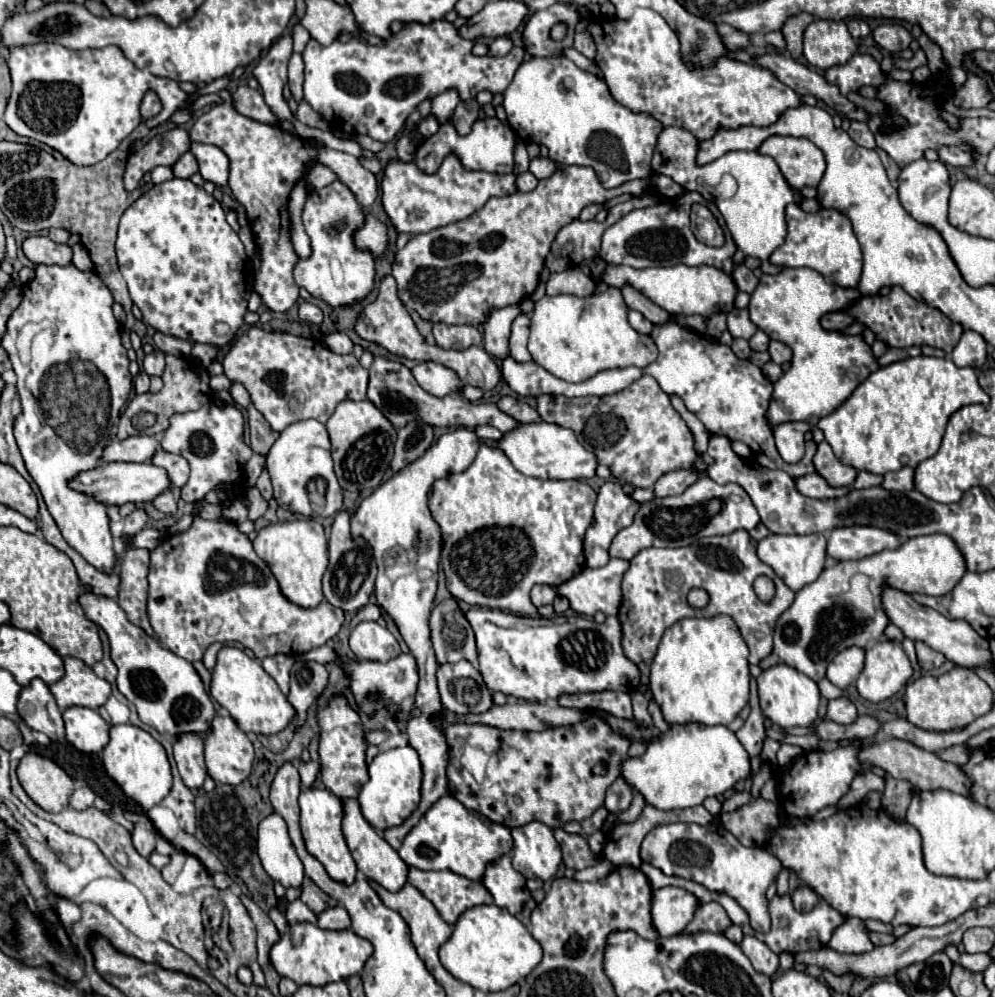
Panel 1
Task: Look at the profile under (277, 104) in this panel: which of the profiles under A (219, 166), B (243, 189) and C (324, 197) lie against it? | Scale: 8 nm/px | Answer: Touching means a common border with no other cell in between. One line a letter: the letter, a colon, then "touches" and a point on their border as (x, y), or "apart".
A: apart
B: touches (286, 130)
C: apart

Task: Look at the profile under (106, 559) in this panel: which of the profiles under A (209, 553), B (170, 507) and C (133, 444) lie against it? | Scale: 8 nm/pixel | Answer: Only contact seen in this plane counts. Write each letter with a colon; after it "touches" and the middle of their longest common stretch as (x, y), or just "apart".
A: apart
B: apart
C: touches (101, 452)

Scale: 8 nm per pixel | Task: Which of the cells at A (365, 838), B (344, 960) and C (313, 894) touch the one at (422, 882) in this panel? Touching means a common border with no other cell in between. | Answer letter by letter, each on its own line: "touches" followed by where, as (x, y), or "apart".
A: touches (407, 874)
B: apart
C: apart

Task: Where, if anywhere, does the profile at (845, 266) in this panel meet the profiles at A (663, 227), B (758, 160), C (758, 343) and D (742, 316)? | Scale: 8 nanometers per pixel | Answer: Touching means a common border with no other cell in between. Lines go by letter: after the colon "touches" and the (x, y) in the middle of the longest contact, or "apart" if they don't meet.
A: apart
B: touches (784, 237)
C: apart
D: apart

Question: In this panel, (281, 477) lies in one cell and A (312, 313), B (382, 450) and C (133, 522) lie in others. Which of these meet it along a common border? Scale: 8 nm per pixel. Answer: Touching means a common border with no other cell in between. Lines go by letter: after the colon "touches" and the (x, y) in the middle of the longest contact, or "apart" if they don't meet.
A: apart
B: touches (332, 460)
C: apart

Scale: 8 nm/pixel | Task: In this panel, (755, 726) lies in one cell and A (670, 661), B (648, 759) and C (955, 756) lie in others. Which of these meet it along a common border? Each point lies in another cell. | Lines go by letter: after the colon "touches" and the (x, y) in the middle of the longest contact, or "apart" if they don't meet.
A: touches (749, 690)
B: touches (742, 745)
C: apart

